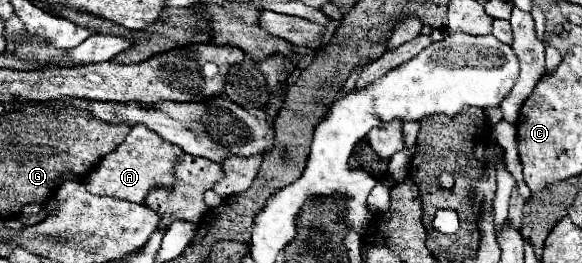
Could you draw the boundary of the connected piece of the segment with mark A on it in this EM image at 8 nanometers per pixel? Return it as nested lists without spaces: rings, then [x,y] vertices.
[[[136,125],[132,131],[126,135],[126,139],[118,145],[118,149],[110,151],[100,165],[90,173],[86,179],[86,189],[92,195],[110,195],[118,199],[128,199],[136,203],[144,203],[148,193],[156,187],[164,189],[174,189],[176,179],[174,179],[174,169],[178,167],[178,157],[184,151],[178,145],[172,145],[158,137],[154,131]]]

